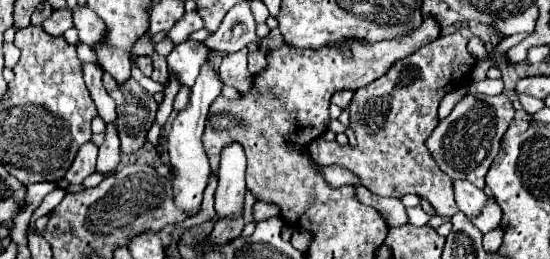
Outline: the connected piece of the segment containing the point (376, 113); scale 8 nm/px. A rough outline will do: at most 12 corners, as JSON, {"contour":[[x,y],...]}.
{"contour":[[458,32],[356,90],[358,146],[312,142],[320,166],[378,196],[458,206],[424,138],[476,64]]}

